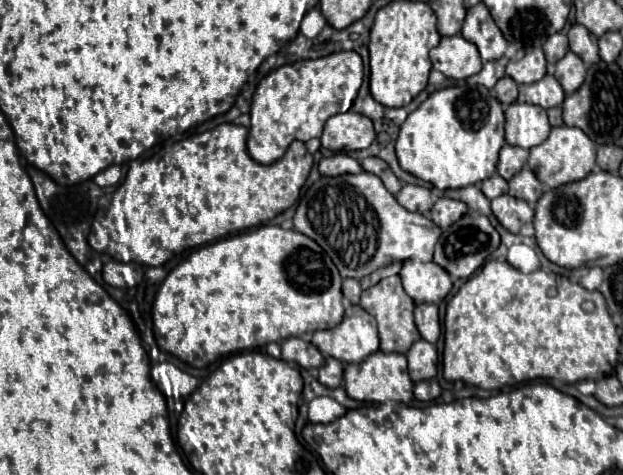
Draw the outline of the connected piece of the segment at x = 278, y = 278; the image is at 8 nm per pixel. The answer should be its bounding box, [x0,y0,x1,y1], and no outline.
[152,224,343,368]

